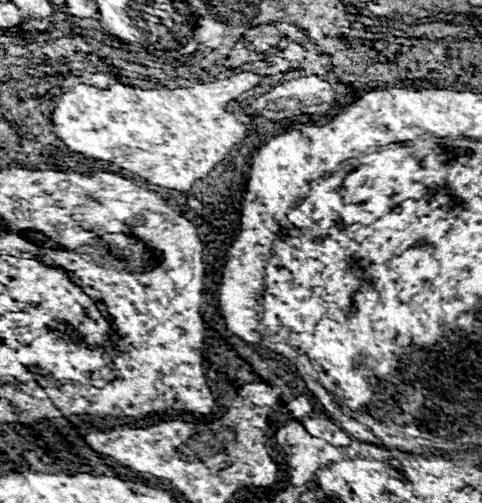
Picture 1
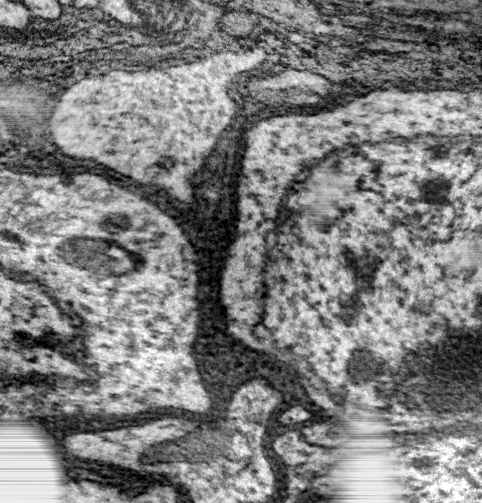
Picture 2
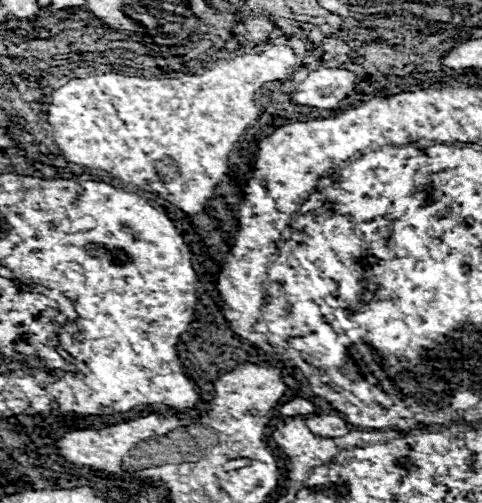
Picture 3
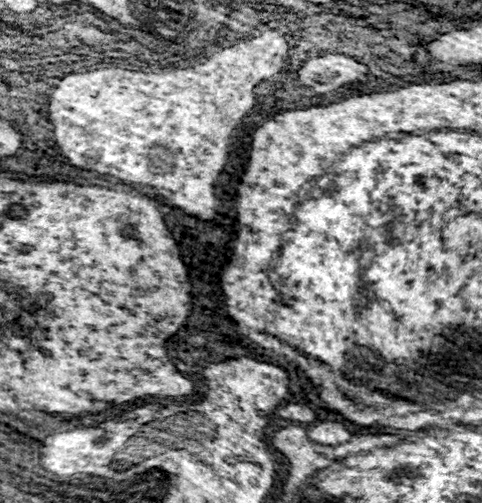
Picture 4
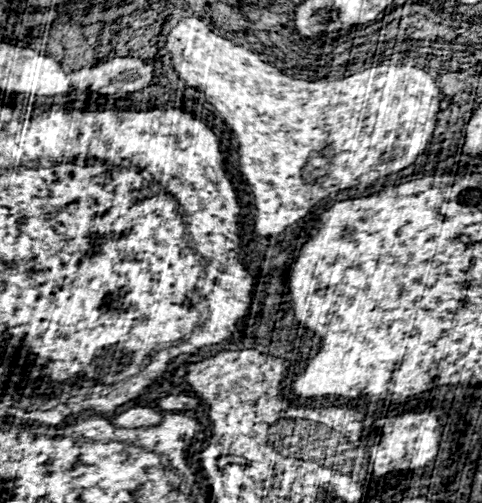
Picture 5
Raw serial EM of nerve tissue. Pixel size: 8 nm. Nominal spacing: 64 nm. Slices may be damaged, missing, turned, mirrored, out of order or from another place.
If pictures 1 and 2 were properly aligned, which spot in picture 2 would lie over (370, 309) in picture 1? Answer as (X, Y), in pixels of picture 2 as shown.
(371, 312)

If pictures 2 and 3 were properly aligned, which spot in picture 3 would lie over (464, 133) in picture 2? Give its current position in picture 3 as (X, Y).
(454, 133)

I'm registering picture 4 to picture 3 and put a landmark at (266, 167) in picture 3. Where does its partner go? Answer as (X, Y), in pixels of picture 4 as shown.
(257, 156)

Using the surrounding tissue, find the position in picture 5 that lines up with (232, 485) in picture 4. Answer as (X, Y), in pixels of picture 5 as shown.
(247, 489)

